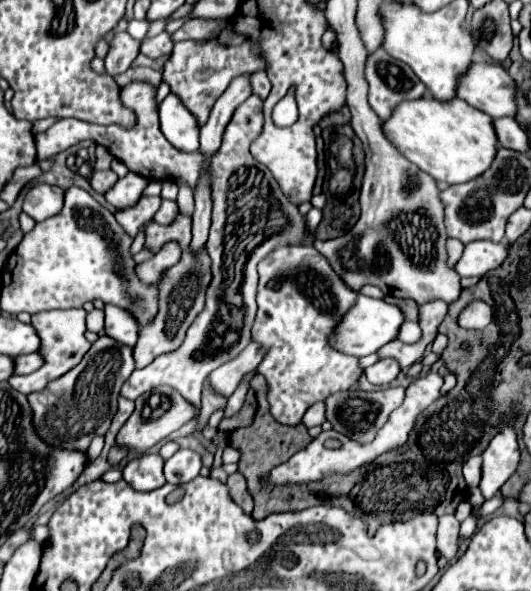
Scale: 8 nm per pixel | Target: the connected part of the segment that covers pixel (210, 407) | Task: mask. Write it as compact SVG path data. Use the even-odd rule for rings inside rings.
M204 383L204 391L202 391L202 413L200 413L200 423L198 429L202 429L210 417L210 413L218 407L224 407L226 399L224 397L216 397L216 393L208 393L208 383Z

